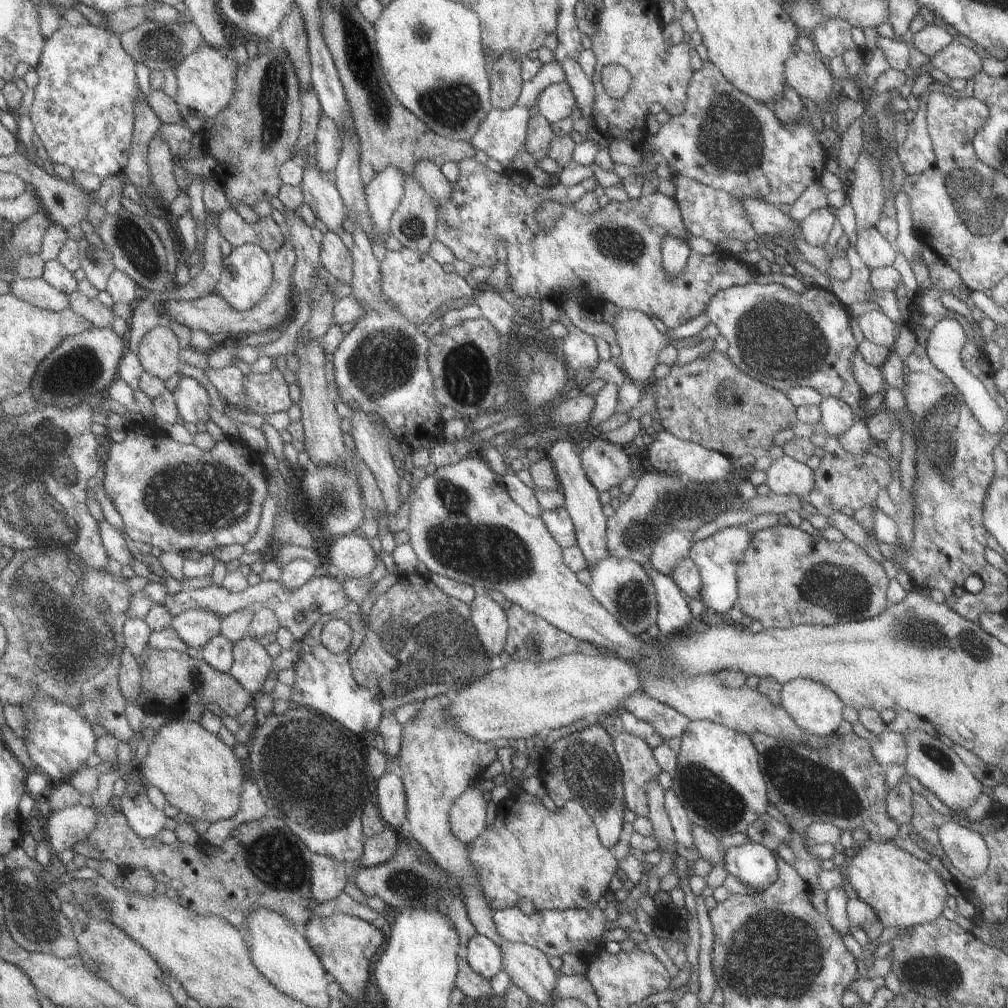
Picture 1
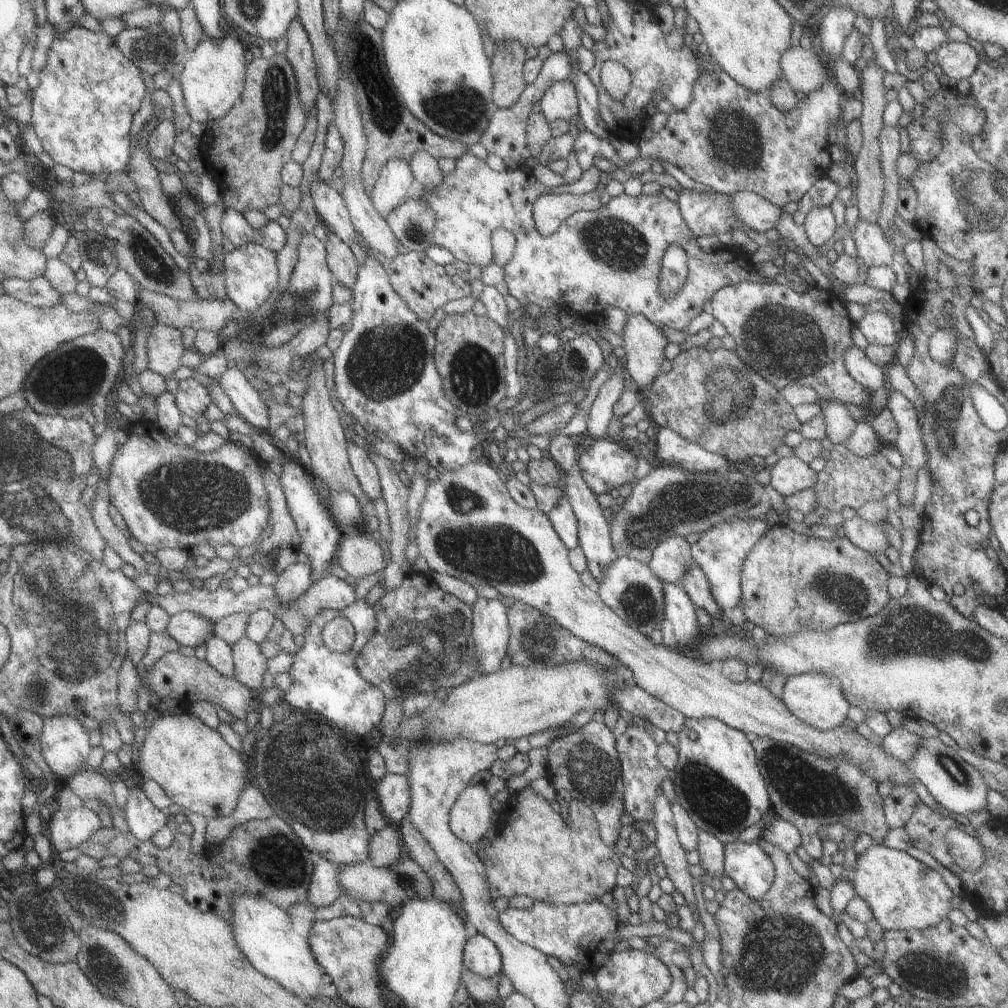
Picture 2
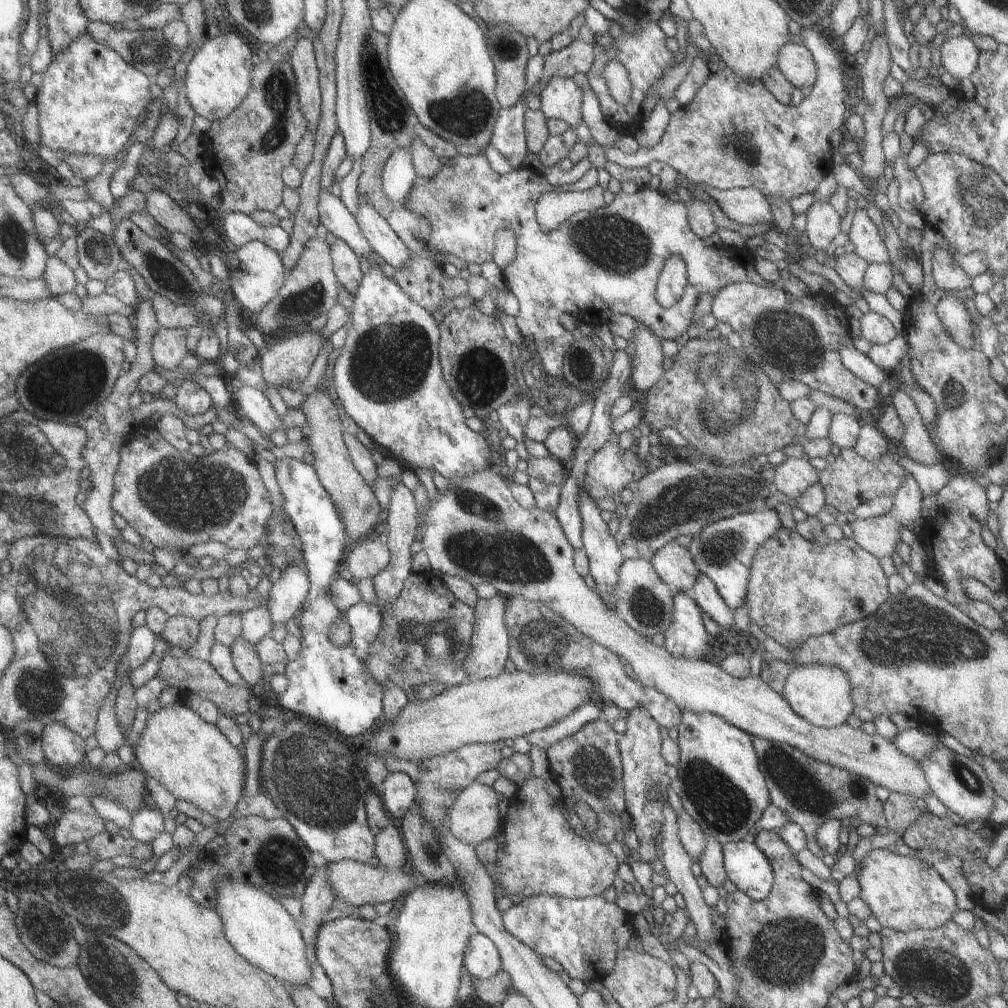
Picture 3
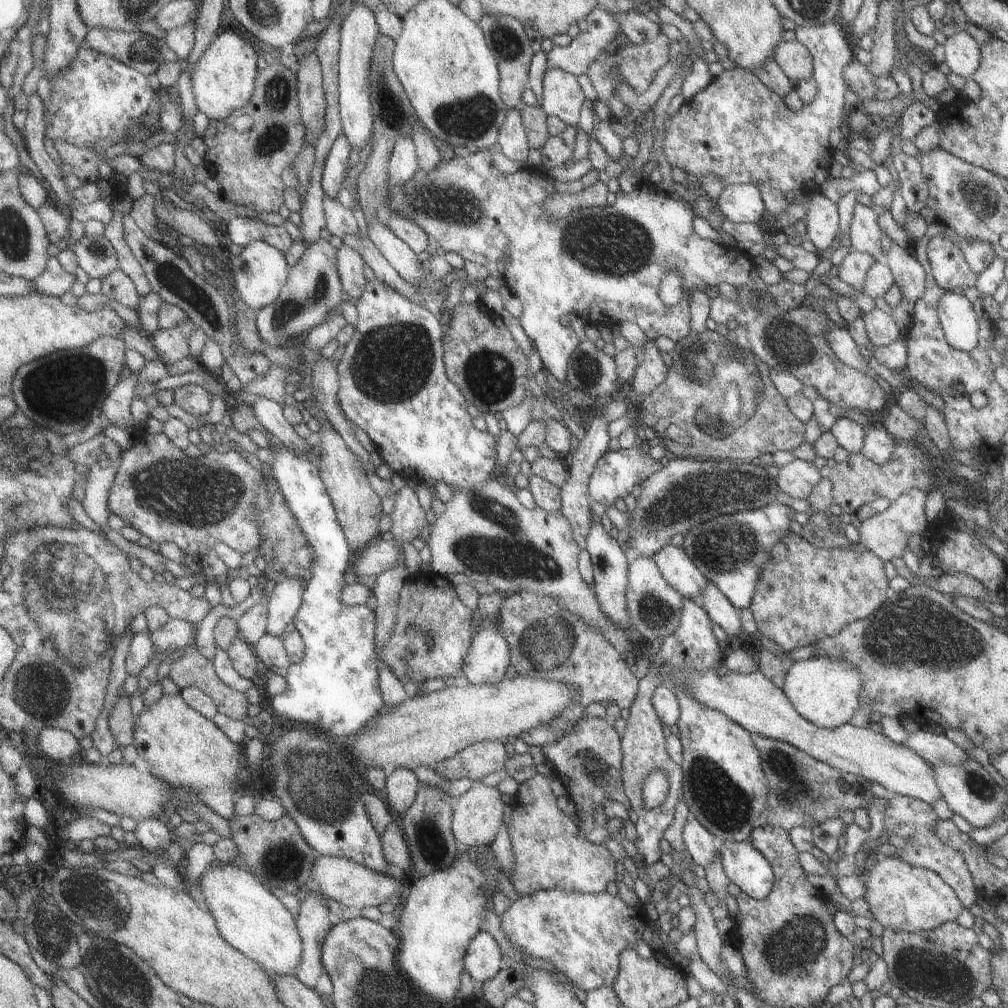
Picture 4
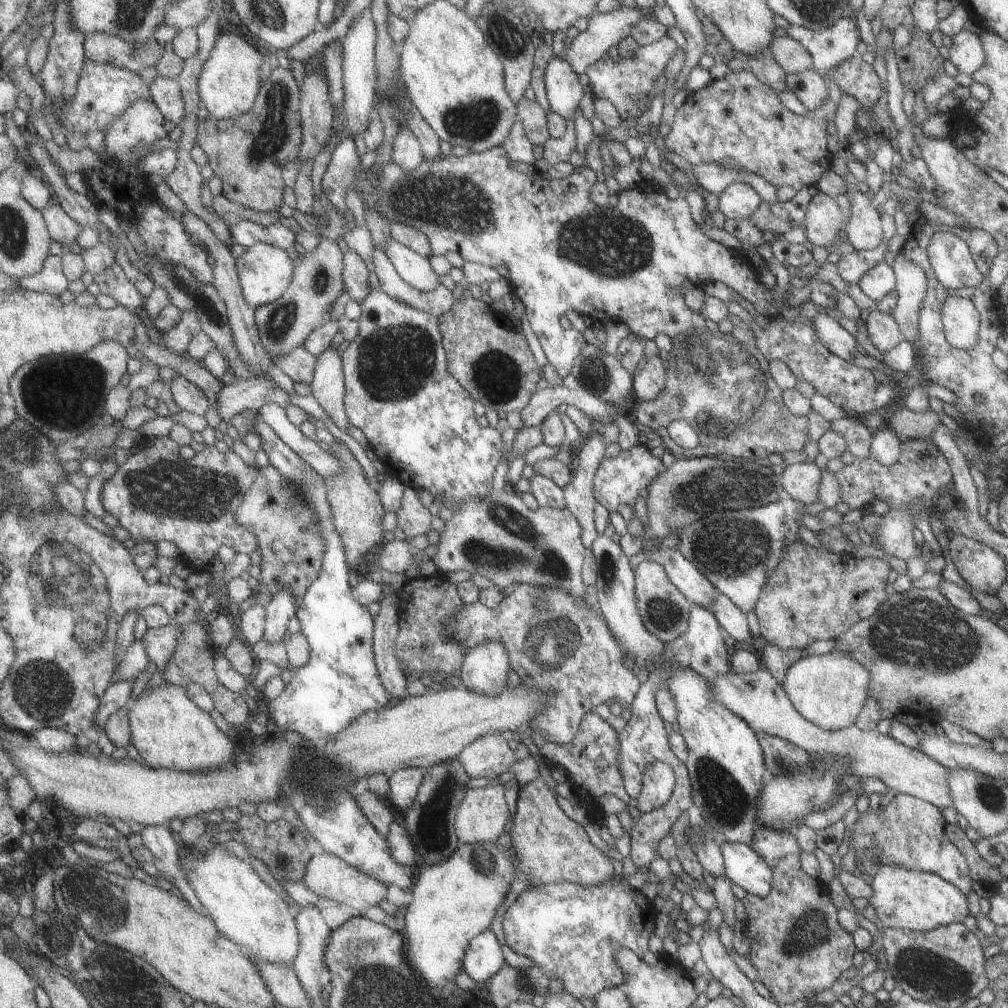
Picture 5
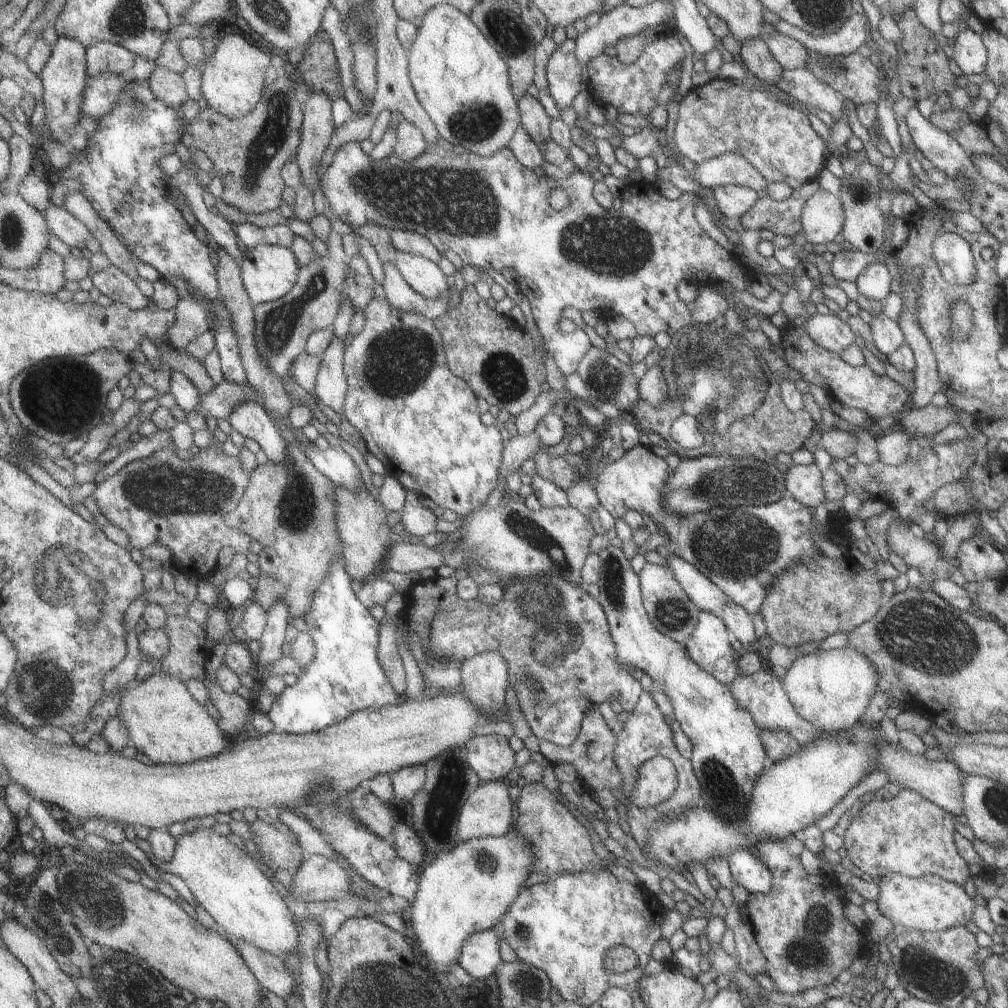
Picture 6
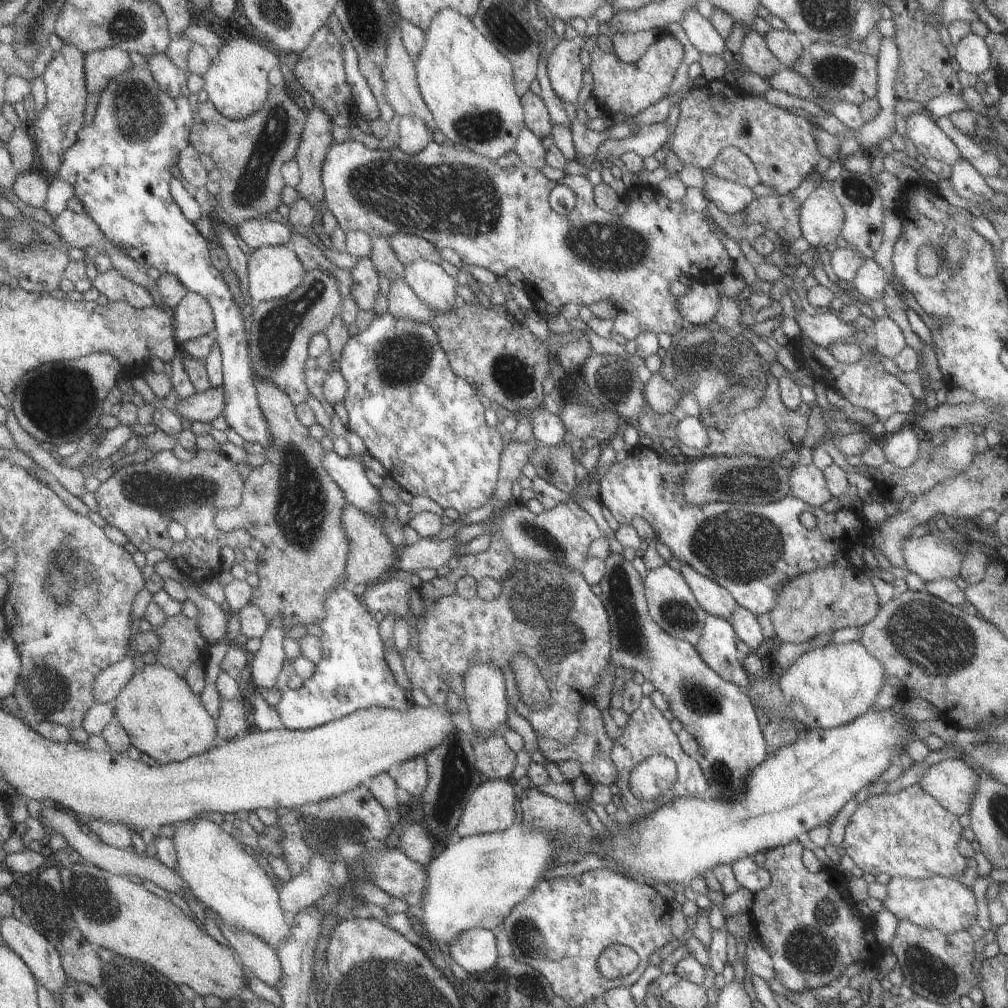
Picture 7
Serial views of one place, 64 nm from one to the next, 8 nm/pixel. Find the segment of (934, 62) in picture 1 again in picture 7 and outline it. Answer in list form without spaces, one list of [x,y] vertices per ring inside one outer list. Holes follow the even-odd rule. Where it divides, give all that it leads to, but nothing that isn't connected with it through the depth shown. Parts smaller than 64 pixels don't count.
[[[969,32],[954,45],[953,58],[960,70],[978,75],[992,66],[988,46],[978,35]]]

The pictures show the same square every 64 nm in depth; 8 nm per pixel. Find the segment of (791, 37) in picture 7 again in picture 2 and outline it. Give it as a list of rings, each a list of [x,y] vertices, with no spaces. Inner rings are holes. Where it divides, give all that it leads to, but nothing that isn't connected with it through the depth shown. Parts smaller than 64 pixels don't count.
[[[791,46],[779,58],[781,77],[794,92],[805,96],[825,86],[828,70],[813,50]]]

